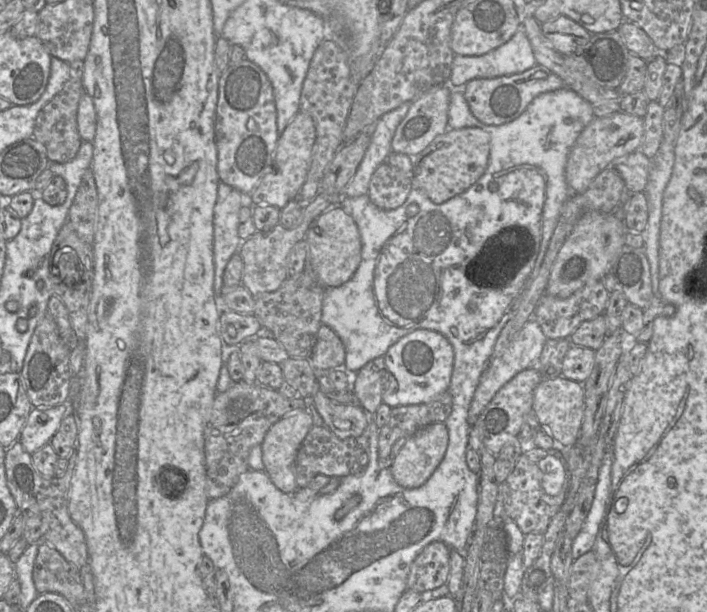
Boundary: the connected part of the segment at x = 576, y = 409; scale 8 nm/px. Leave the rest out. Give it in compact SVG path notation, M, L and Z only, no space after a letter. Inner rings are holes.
M563 376L542 379L534 390L532 409L541 427L550 432L556 445L569 448L578 443L584 419L584 388L581 383Z

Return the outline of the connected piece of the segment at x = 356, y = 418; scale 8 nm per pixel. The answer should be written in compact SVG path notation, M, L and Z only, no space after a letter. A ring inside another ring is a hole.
M318 390L314 396L311 399L305 399L311 401L311 403L314 405L316 408L317 412L319 415L323 418L325 425L339 438L344 439L348 437L359 437L362 434L364 434L369 421L370 421L370 416L363 408L362 406L353 406L353 405L347 405L347 404L342 404L339 402L336 402L326 396L321 390Z

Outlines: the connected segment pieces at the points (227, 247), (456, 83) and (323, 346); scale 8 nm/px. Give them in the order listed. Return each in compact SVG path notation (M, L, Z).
M219 182L218 196L214 207L214 239L213 239L213 256L214 256L214 292L219 298L223 287L223 274L231 257L239 251L243 242L238 234L239 212L242 207L254 205L249 195L244 194L234 187L223 182Z
M518 30L509 41L486 54L454 54L448 83L453 89L462 89L473 79L522 73L535 65L531 44L525 32Z
M320 326L309 360L316 371L345 367L345 346L338 334L329 326Z

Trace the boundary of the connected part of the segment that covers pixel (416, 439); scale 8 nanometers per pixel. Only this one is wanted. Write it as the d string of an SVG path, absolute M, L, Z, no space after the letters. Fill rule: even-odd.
M443 422L419 429L394 459L390 467L395 481L404 488L422 486L444 458L448 447L448 430Z

